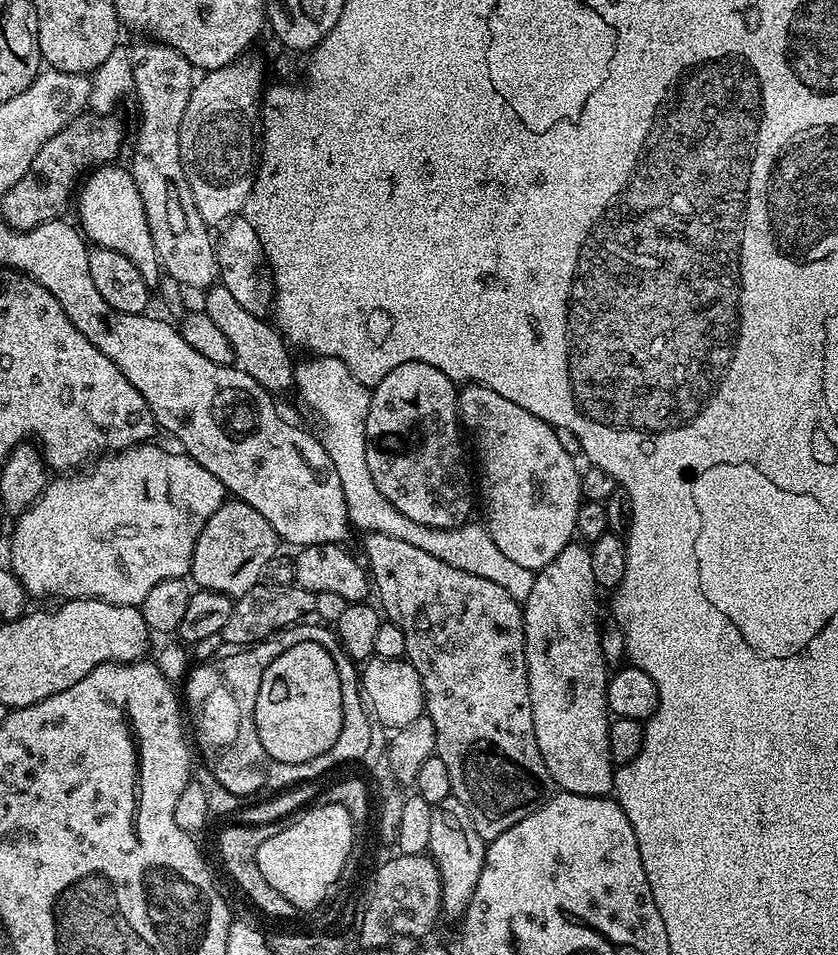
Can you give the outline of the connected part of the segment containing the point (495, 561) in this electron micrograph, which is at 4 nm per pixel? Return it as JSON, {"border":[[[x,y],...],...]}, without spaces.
{"border":[[[405,518],[400,520],[400,524],[396,524],[396,528],[404,528],[404,532],[408,532],[408,536],[404,536],[402,542],[410,542],[410,546],[418,546],[418,550],[426,550],[426,554],[434,554],[434,558],[442,558],[442,562],[450,562],[450,566],[458,566],[458,570],[466,570],[466,574],[478,574],[478,578],[486,578],[488,581],[502,586],[502,590],[506,590],[506,594],[510,594],[510,598],[514,598],[518,602],[530,598],[533,569],[518,566],[518,562],[506,558],[506,554],[502,554],[502,550],[498,550],[498,546],[494,546],[494,538],[490,538],[488,529],[483,523],[469,522],[460,525],[459,528],[427,528],[410,518]]]}

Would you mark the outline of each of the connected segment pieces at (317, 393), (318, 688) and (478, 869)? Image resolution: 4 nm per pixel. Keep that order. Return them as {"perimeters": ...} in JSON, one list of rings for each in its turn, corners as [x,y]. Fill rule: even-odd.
{"perimeters":[[[[313,355],[294,368],[294,392],[320,419],[318,439],[324,444],[334,470],[356,472],[356,460],[366,460],[366,414],[370,410],[372,393],[369,385],[358,382],[339,358]]],[[[301,642],[280,654],[262,674],[254,722],[269,761],[297,764],[326,754],[342,730],[342,691],[334,658],[318,642]]],[[[454,795],[442,798],[430,814],[430,842],[427,855],[438,866],[438,874],[442,882],[441,913],[445,917],[459,921],[470,906],[470,898],[474,894],[474,886],[478,886],[478,874],[482,874],[484,865],[484,849],[486,841],[474,830],[474,822],[470,822],[470,810]]]]}

